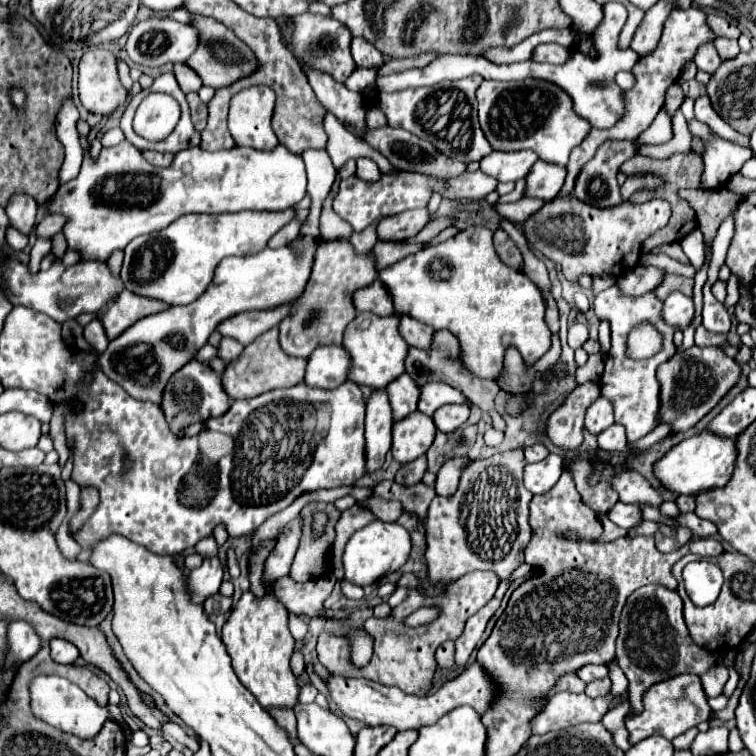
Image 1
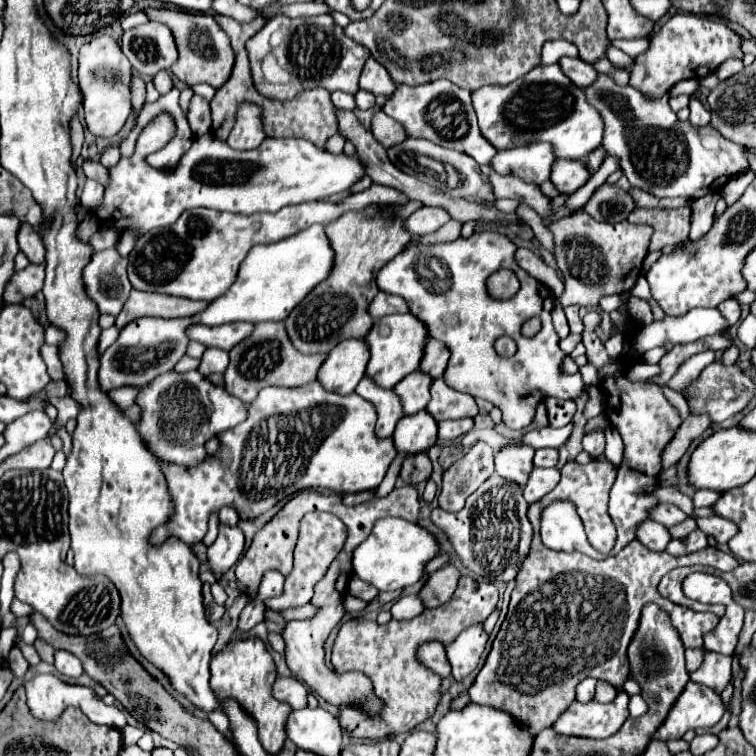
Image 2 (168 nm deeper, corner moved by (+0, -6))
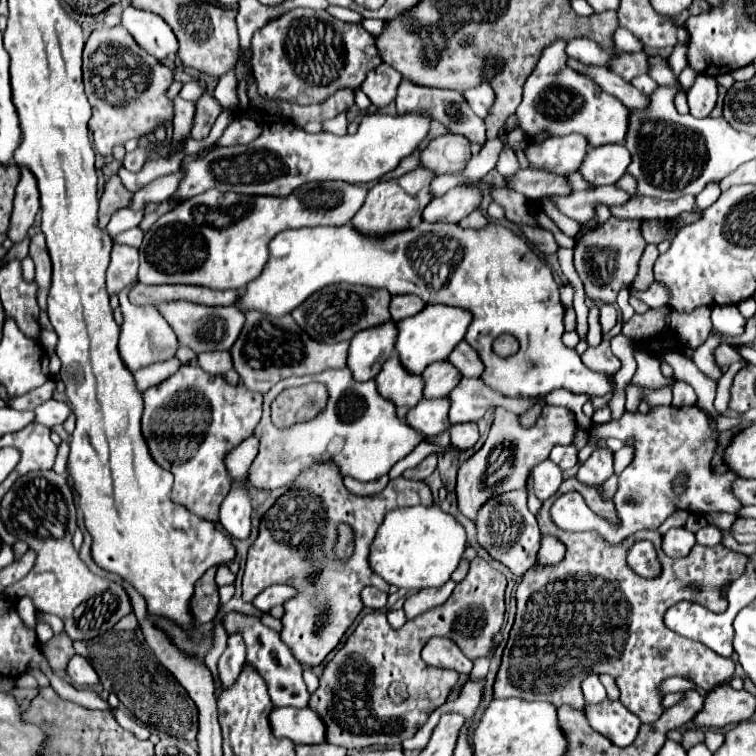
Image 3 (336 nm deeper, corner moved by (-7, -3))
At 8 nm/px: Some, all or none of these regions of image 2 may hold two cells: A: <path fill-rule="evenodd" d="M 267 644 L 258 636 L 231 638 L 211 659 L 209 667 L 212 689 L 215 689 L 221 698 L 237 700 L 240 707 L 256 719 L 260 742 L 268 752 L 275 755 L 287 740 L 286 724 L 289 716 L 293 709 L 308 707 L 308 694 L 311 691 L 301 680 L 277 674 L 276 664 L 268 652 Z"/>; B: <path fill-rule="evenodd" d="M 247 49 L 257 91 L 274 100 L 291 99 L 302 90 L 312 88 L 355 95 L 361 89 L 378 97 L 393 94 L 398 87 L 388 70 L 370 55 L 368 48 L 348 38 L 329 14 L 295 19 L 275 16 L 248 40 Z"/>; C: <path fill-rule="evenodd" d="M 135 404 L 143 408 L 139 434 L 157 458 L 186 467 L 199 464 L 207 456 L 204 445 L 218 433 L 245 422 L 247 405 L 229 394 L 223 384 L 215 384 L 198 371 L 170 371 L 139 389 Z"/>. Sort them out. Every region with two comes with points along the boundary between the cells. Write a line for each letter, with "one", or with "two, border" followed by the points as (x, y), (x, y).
A: two, border (278, 675), (272, 685), (272, 693), (278, 699), (286, 701), (293, 708)
B: two, border (370, 56), (365, 60), (358, 76), (360, 88)
C: one

